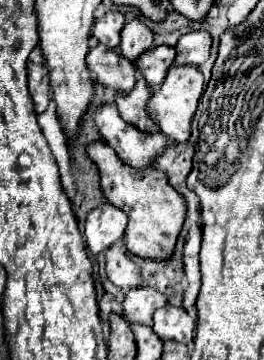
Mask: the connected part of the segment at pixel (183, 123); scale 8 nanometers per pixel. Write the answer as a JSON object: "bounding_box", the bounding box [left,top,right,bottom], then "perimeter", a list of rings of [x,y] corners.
{"bounding_box":[148,67,204,141],"perimeter":[[[170,67],[160,91],[156,91],[148,103],[148,115],[152,119],[156,119],[156,125],[160,127],[160,131],[166,137],[170,137],[172,141],[188,141],[192,117],[196,113],[198,99],[202,95],[202,91],[204,91],[204,77],[202,77],[200,69],[196,69],[196,67]]]}

